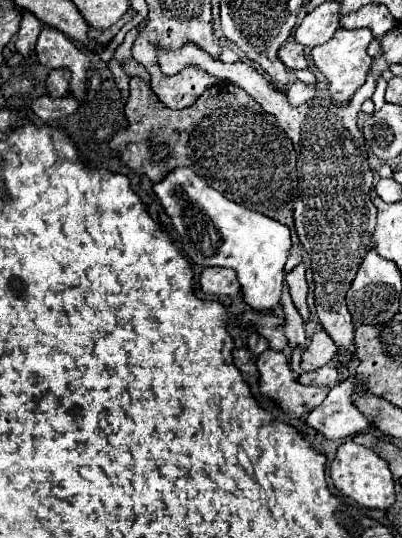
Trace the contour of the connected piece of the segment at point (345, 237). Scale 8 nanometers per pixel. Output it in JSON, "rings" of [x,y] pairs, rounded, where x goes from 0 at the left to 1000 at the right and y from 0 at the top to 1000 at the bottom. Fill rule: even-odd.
{"rings":[[[458,84],[443,95],[388,95],[393,117],[408,139],[438,139],[468,121],[502,125],[547,151],[572,151],[602,162],[617,177],[647,191],[647,199],[682,214],[697,236],[711,243],[716,258],[736,273],[741,288],[741,366],[726,377],[731,422],[751,459],[771,474],[771,500],[781,515],[781,563],[786,586],[801,612],[826,626],[841,645],[836,667],[881,649],[881,604],[856,563],[861,541],[925,455],[925,437],[935,422],[935,385],[925,381],[925,318],[915,310],[905,255],[891,240],[891,206],[871,199],[841,199],[811,184],[786,180],[756,199],[726,203],[711,173],[687,169],[662,139],[642,136],[617,117],[552,117],[527,110],[488,84]]]}

